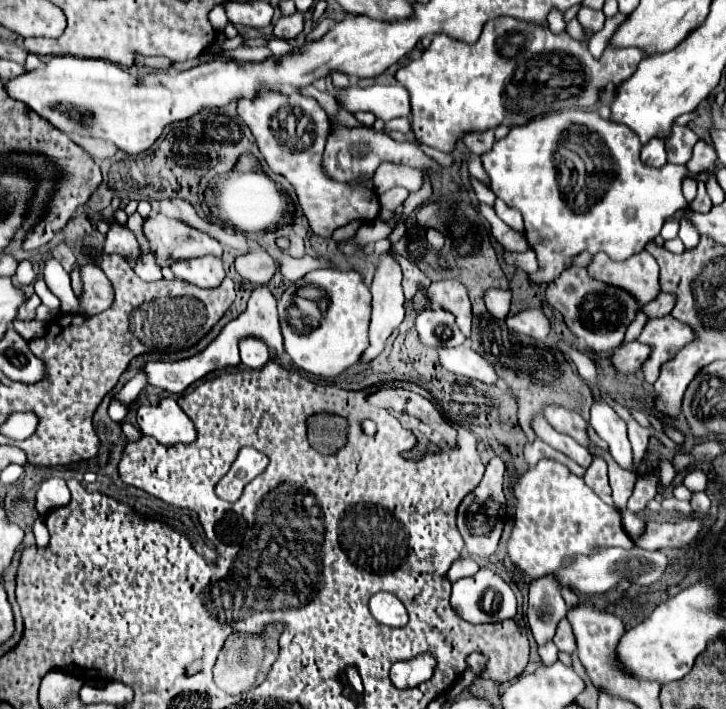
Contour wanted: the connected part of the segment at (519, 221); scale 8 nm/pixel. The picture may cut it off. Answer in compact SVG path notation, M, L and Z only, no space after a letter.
M495 201L495 213L511 227L511 229L517 229L517 231L523 231L523 217L519 211L503 205L503 201Z

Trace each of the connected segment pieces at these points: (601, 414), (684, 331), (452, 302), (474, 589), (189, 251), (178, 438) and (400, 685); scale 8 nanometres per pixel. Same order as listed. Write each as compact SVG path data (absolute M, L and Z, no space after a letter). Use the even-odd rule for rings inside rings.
M595 401L591 407L589 423L599 433L599 437L609 445L609 453L619 463L619 467L629 473L635 473L637 469L633 465L633 451L627 439L625 421L605 401Z
M665 315L649 319L637 341L651 347L651 353L643 363L641 371L647 383L653 385L659 377L659 367L665 361L673 359L679 353L679 349L683 349L687 343L697 341L697 333L689 323L679 321L673 315Z
M443 279L437 283L431 283L427 287L427 295L431 303L449 309L457 317L459 329L469 337L471 331L471 301L467 297L467 289L459 279Z
M481 567L475 575L463 577L453 583L453 595L451 595L451 605L459 617L463 617L469 623L497 623L515 617L517 613L517 599L511 587L503 581L501 575L495 571Z
M163 213L143 221L143 235L149 241L151 253L161 269L171 267L171 263L179 259L193 259L203 255L221 257L223 253L217 239Z
M173 397L161 399L157 405L141 405L137 411L137 425L145 435L171 447L175 443L189 445L197 439L193 421L181 411Z
M419 655L413 661L394 663L390 669L390 679L398 689L417 687L433 675L435 659L433 655Z

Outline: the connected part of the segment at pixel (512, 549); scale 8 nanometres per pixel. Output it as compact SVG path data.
M543 459L521 475L515 485L515 497L517 513L507 553L511 561L533 579L553 573L563 559L575 553L587 555L595 545L623 549L631 549L635 545L625 533L619 513L607 507L581 477L569 473L565 465L553 459Z

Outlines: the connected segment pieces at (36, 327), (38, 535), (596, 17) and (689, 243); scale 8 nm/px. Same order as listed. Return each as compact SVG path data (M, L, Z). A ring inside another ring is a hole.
M17 317L11 325L13 325L13 329L15 329L19 335L23 335L27 341L37 339L37 337L43 337L43 335L45 335L45 327L47 327L45 321L39 321L39 319L25 319L25 321L21 321L19 317Z
M41 517L34 522L32 530L35 536L36 545L38 547L46 547L49 543L50 536L45 522Z
M581 7L581 9L579 9L577 19L579 19L581 27L583 27L587 33L597 33L597 31L601 31L601 29L603 29L603 23L605 23L603 11L593 11L593 9L587 9L587 7Z
M681 217L679 239L683 241L683 245L685 245L687 249L695 249L695 247L699 245L699 235L695 233L695 229L691 229L691 225L687 225L687 221L683 221L683 217Z

